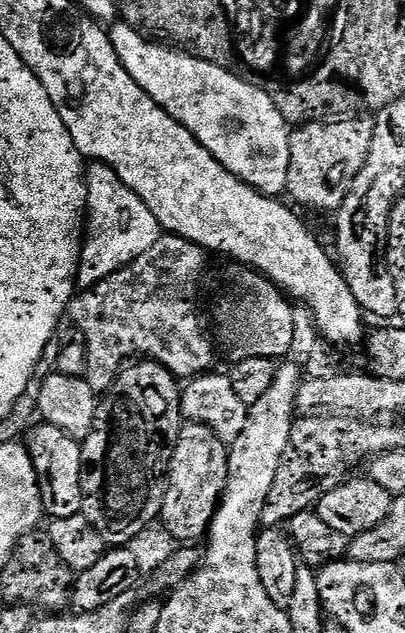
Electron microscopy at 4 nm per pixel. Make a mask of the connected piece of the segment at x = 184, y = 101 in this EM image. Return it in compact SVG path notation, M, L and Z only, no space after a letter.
M121 20L114 25L109 30L111 44L125 72L168 116L176 118L227 171L246 185L268 196L286 191L289 123L263 87L244 82L212 62L146 42L136 30L125 28Z

